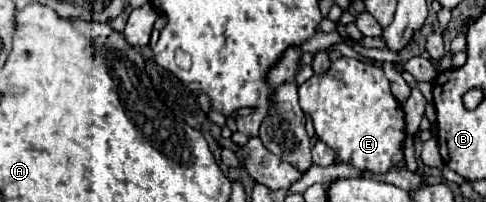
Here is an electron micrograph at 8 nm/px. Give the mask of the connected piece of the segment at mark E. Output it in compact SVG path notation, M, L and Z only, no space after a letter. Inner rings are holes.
M341 57L331 63L329 71L325 71L323 75L313 75L299 87L299 105L305 115L311 115L317 137L337 153L337 161L347 161L371 173L385 173L391 165L405 167L403 149L401 149L401 143L405 139L403 109L397 103L397 99L391 95L389 81L383 69L375 65L367 65L359 59Z

